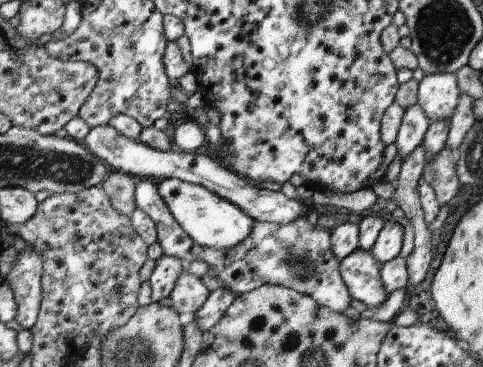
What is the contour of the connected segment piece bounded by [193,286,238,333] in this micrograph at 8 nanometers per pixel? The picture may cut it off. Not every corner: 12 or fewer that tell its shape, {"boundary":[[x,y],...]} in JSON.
{"boundary":[[221,286],[193,317],[202,332],[218,324],[238,294]]}

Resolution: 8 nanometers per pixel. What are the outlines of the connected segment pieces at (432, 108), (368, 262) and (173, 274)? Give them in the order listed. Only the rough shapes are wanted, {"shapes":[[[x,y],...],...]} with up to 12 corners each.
{"shapes":[[[454,72],[426,74],[417,104],[430,123],[451,118],[460,102]],[[360,249],[339,262],[351,298],[370,310],[389,297],[381,266]],[[165,254],[149,280],[153,303],[170,297],[186,264]]]}

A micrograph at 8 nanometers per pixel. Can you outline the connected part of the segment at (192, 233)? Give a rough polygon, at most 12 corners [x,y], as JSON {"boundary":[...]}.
{"boundary":[[162,179],[171,214],[195,244],[242,244],[256,220],[204,186]]}

